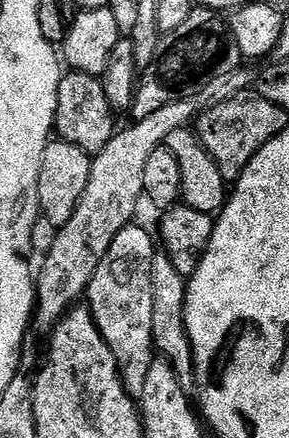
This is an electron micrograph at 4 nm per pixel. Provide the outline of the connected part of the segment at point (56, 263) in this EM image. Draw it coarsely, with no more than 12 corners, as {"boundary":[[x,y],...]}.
{"boundary":[[248,68],[118,129],[35,274],[35,326],[86,297],[143,202],[147,156],[254,85]]}

